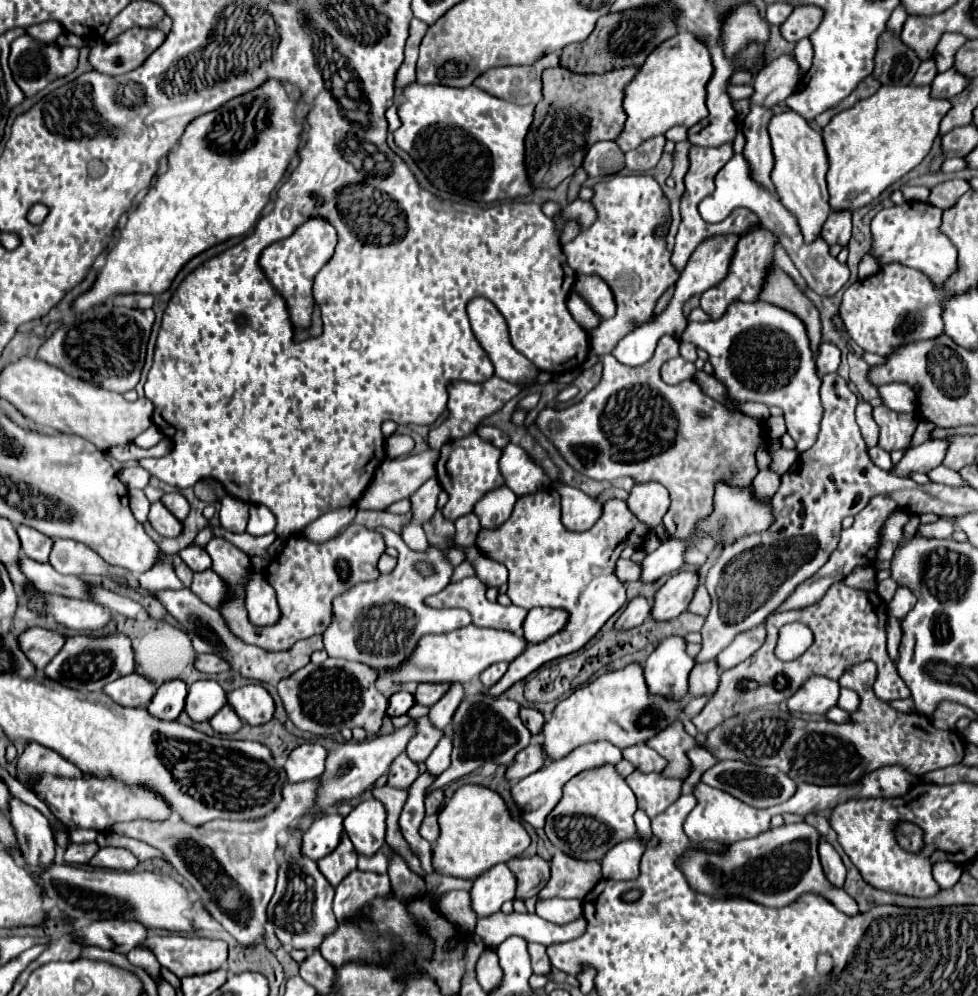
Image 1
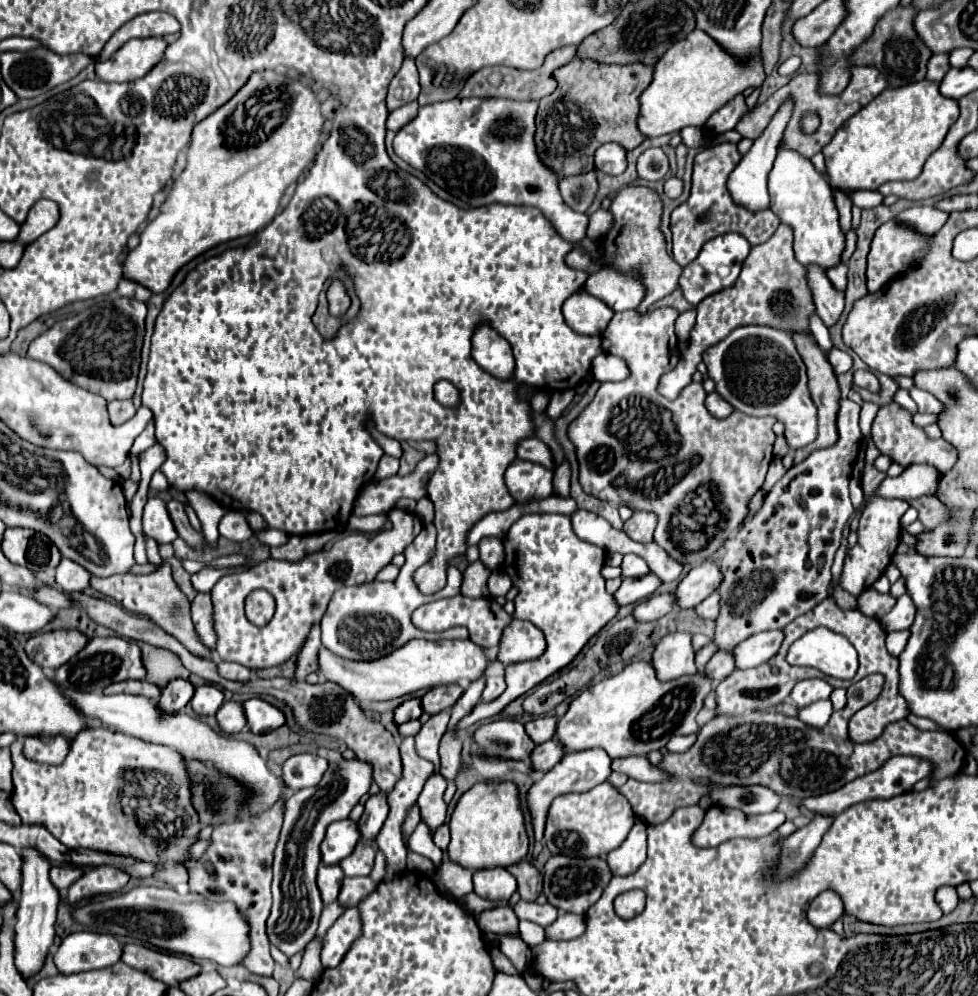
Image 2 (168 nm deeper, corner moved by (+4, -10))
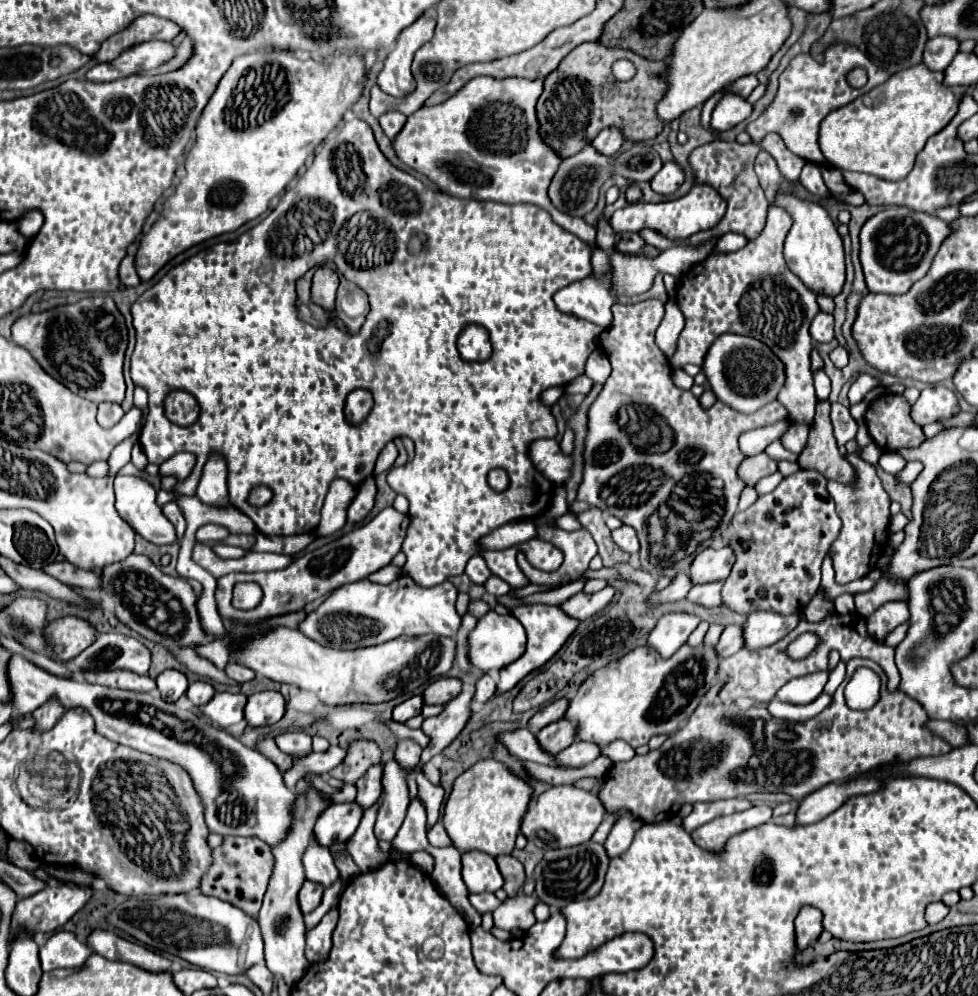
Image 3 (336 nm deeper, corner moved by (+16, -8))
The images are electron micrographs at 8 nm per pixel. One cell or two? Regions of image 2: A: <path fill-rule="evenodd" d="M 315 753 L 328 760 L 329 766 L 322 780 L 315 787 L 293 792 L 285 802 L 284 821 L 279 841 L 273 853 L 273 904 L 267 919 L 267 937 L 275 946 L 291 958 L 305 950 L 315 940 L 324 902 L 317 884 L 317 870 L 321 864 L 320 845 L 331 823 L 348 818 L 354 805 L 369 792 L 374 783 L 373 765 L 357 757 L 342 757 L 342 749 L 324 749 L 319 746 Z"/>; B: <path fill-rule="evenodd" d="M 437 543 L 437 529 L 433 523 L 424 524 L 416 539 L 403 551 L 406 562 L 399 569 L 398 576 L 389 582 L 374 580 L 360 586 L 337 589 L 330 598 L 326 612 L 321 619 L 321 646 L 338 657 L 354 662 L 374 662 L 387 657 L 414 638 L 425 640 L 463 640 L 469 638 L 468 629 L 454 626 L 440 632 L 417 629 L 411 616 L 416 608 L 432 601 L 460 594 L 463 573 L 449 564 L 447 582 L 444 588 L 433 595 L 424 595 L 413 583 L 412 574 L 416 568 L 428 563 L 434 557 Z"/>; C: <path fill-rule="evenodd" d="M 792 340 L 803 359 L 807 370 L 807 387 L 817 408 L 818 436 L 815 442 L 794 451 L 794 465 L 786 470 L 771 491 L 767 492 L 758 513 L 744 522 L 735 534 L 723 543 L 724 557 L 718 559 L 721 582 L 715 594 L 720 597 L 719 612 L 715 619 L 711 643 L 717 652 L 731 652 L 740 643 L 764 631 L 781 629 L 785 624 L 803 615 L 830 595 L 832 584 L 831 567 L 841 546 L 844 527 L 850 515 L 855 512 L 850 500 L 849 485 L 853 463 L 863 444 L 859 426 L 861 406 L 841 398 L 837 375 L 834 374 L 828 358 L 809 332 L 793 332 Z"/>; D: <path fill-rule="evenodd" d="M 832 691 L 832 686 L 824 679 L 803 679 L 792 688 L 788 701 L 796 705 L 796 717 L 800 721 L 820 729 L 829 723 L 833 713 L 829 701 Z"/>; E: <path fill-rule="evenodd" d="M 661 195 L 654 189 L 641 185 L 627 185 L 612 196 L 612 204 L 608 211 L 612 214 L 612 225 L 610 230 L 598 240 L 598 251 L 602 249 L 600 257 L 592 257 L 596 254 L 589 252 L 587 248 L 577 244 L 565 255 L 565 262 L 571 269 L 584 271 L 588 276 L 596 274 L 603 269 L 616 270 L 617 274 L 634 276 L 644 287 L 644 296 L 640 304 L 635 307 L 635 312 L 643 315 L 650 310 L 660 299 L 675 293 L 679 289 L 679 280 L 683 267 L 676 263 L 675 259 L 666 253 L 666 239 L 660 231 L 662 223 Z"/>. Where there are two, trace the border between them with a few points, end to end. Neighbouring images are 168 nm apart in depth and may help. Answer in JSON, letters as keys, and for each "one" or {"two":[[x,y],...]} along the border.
{"A":"one","B":"one","C":{"two":[[840,397],[835,414],[836,440],[829,446],[814,448],[804,458],[794,464]]},"D":{"two":[[828,699],[815,700],[797,711]]},"E":"one"}

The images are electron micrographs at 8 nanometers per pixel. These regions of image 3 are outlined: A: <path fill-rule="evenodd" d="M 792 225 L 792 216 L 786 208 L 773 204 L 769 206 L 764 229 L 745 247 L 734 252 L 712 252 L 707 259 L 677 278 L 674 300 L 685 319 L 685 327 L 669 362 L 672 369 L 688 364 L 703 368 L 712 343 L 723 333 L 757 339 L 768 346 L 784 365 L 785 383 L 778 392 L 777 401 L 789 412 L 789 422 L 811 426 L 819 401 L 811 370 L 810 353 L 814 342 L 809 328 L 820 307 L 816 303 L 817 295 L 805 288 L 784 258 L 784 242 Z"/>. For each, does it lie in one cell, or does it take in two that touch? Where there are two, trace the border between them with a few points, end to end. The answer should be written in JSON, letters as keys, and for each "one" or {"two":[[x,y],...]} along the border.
{"A":"one"}

